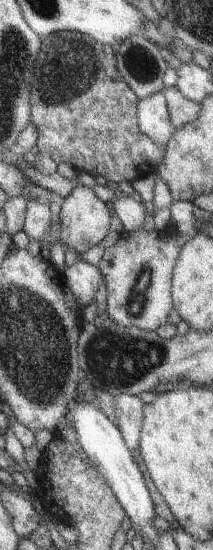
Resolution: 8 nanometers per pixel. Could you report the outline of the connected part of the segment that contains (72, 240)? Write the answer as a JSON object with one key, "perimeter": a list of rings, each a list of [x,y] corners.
{"perimeter":[[[77,186],[62,200],[61,243],[79,254],[103,243],[109,231],[111,213],[105,201],[87,186]]]}

